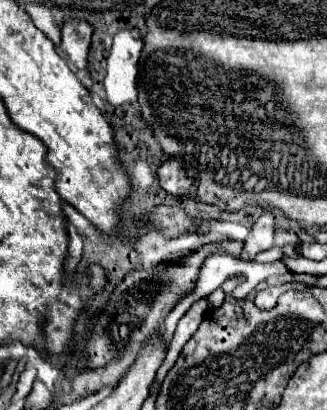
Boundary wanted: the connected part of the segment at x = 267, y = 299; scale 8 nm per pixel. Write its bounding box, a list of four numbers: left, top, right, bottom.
[255,283,297,309]

